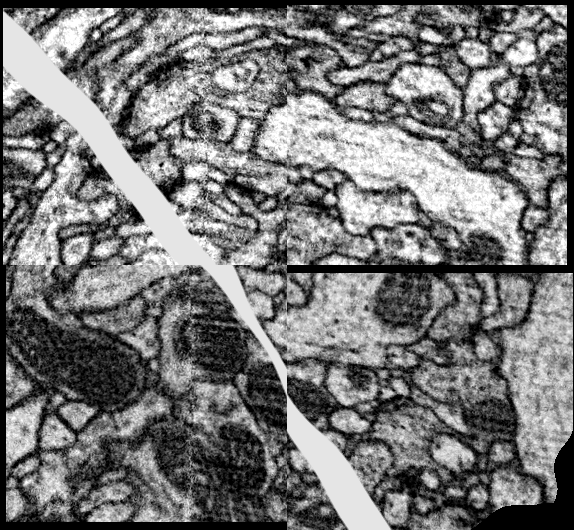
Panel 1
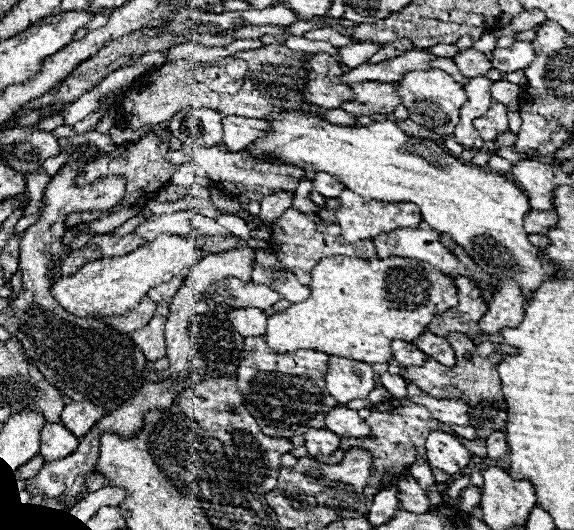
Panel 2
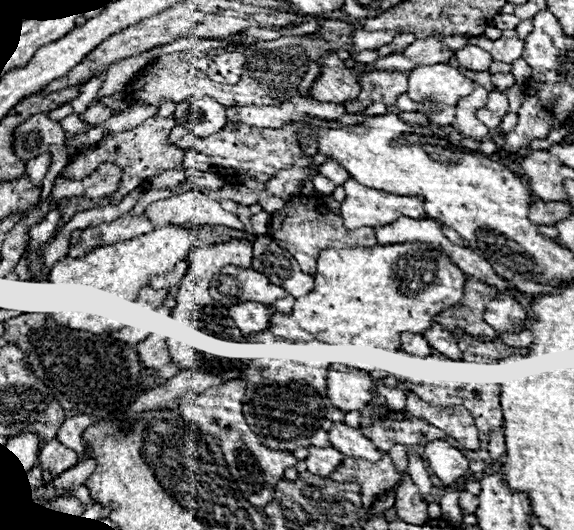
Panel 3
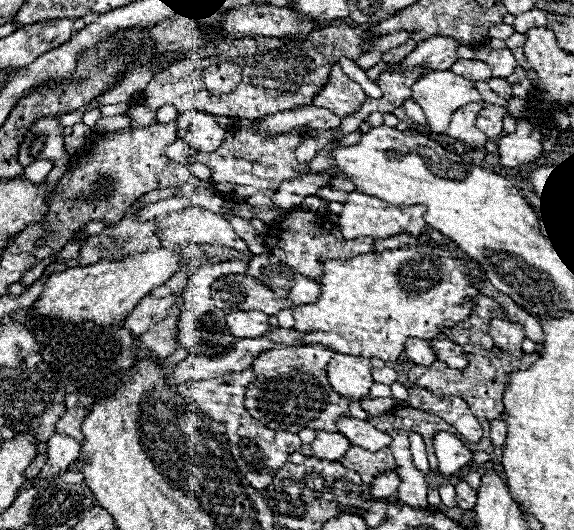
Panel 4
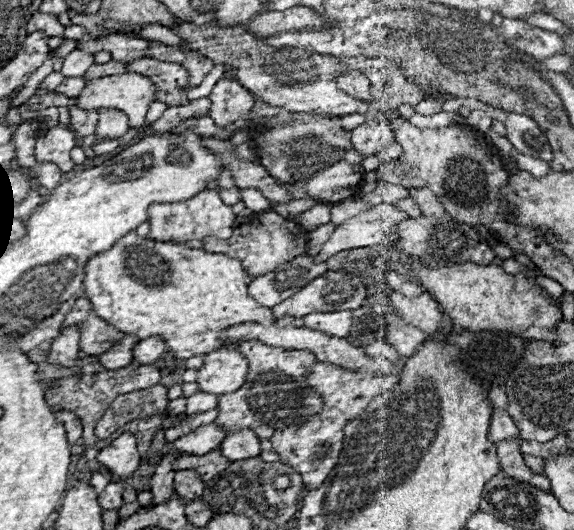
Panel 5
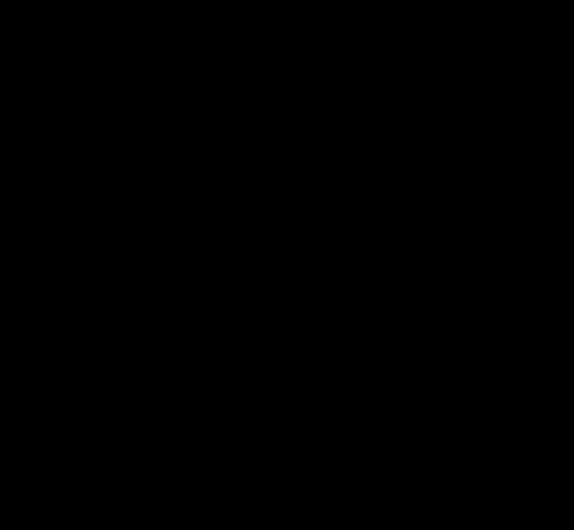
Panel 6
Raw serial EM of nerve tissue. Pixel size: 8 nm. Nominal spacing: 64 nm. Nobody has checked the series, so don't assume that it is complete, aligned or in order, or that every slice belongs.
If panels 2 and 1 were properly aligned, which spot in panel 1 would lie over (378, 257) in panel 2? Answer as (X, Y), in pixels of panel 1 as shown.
(378, 256)

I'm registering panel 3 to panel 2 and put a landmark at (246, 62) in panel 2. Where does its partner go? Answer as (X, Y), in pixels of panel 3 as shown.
(247, 53)

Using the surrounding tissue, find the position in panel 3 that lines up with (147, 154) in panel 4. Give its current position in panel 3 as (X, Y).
(148, 141)

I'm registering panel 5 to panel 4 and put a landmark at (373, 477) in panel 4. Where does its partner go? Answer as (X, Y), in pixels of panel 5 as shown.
(200, 477)

